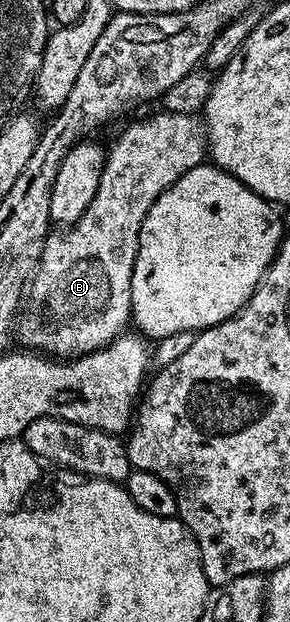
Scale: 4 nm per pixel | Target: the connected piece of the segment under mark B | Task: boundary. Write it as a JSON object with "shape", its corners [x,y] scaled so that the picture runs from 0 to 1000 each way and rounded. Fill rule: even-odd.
{"shape":[[[545,178],[534,188],[503,188],[493,195],[469,195],[424,211],[421,217],[397,227],[393,235],[376,235],[359,262],[359,281],[345,281],[345,301],[331,307],[331,320],[303,326],[303,339],[276,346],[262,360],[217,367],[210,371],[176,373],[152,391],[145,415],[131,418],[131,431],[97,458],[97,476],[83,484],[83,495],[55,516],[55,542],[79,548],[86,559],[103,564],[128,564],[148,571],[183,571],[200,577],[252,577],[283,572],[286,568],[328,568],[334,561],[362,561],[366,555],[386,551],[438,534],[455,516],[448,495],[455,494],[455,436],[469,423],[469,404],[483,384],[483,365],[538,320],[593,294],[607,294],[648,275],[662,275],[683,265],[700,264],[717,252],[717,209],[693,193],[669,185],[607,185]]]}

